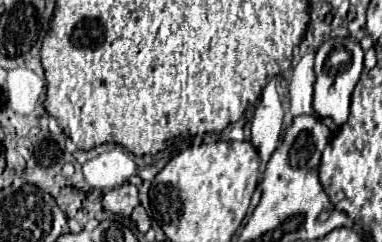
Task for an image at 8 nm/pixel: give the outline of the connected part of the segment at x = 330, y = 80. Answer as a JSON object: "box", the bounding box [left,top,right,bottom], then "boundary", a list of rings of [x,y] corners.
{"box":[313,38,363,124],"boundary":[[[329,38],[315,54],[315,96],[313,110],[319,118],[333,118],[335,124],[343,124],[349,118],[351,94],[363,72],[363,50],[353,38]]]}

